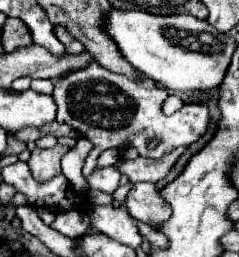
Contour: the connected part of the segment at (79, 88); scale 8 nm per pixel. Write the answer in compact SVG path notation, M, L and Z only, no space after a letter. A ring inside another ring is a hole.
M90 64L82 70L74 70L66 74L64 78L58 78L54 82L52 98L58 106L56 120L62 124L72 126L74 130L80 130L92 144L94 150L88 154L82 176L88 178L94 172L96 158L102 150L120 146L126 138L130 138L132 146L138 148L142 156L150 158L162 158L164 154L172 152L174 148L188 146L196 142L204 132L206 124L210 120L206 104L184 104L178 112L172 116L166 116L160 108L164 102L164 88L152 82L152 78L146 78L146 74L138 74L136 78L128 78L124 74L116 74L106 70L100 64ZM146 140L156 140L156 152L152 152L146 146Z

